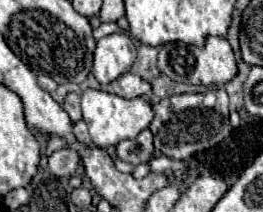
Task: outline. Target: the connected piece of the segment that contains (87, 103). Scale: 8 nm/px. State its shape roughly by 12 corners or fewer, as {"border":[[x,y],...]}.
{"border":[[82,92],[82,114],[98,148],[136,138],[154,110],[144,96]]}

